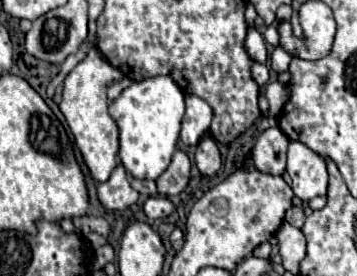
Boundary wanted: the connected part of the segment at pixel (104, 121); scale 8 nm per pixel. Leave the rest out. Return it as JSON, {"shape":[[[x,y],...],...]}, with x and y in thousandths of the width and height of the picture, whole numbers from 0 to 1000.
{"shape":[[[246,83],[246,141],[261,163],[249,199],[182,279],[176,308],[176,359],[165,373],[171,409],[188,431],[188,453],[199,482],[210,489],[210,525],[221,533],[238,598],[249,605],[255,641],[272,663],[294,663],[317,612],[328,605],[328,562],[333,562],[333,467],[317,424],[300,409],[300,301],[317,286],[345,286],[345,264],[305,236],[305,221],[289,207],[289,192],[272,178],[272,91]]]}

